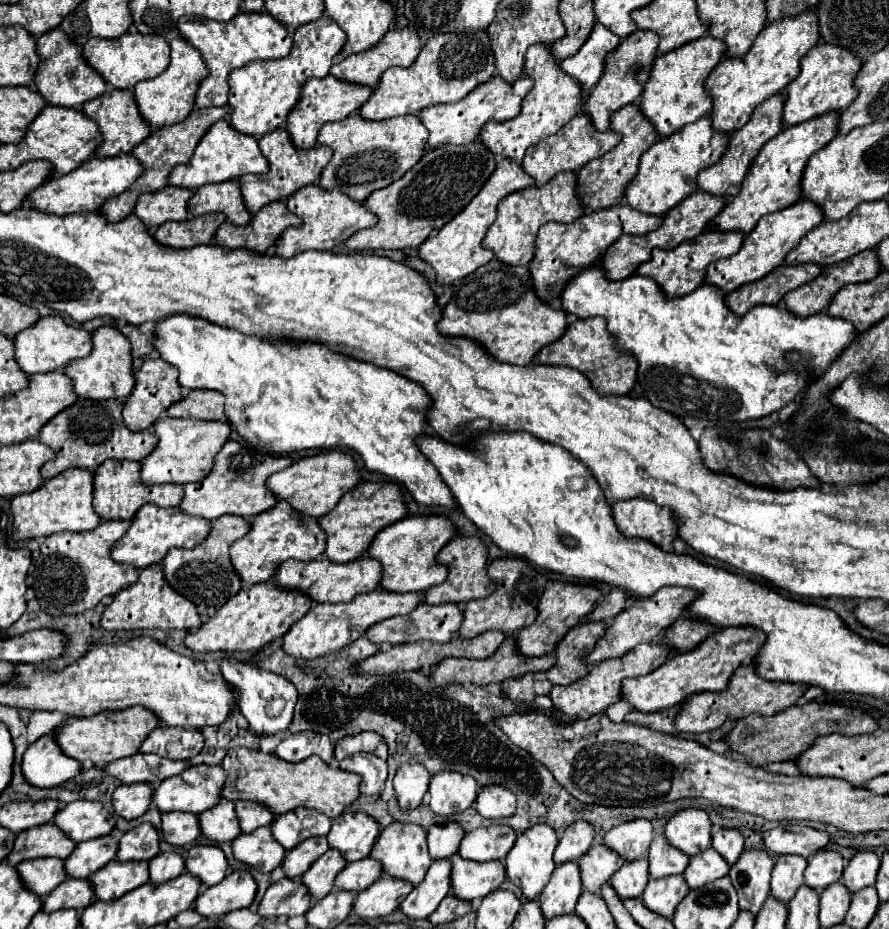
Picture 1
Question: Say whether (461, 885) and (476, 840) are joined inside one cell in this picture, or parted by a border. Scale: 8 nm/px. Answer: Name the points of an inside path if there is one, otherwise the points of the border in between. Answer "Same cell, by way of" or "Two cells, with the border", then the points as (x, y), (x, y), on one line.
Two cells, with the border (458, 854), (460, 854), (464, 859), (475, 862), (505, 862)

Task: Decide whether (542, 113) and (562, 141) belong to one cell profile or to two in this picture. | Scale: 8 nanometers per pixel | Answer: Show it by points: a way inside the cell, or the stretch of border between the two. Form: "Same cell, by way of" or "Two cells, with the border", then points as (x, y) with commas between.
Two cells, with the border (521, 162), (525, 157), (526, 151), (532, 145), (557, 133), (568, 121), (571, 121), (577, 115)

